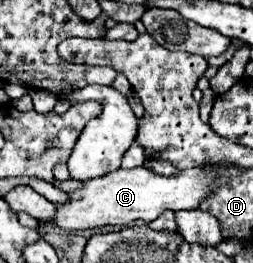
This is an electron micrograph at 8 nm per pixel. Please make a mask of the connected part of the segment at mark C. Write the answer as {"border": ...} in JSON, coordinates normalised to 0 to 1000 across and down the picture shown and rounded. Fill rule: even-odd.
{"border":[[[573,635],[542,643],[462,643],[407,673],[368,673],[328,696],[320,719],[265,734],[265,772],[217,779],[217,817],[194,848],[257,878],[336,878],[415,856],[510,856],[518,840],[557,833],[565,848],[613,840],[644,802],[708,795],[779,795],[794,757],[834,734],[842,681],[858,681],[834,643],[739,643],[684,673],[644,673],[581,650]]]}

